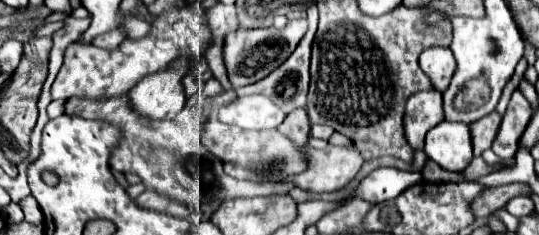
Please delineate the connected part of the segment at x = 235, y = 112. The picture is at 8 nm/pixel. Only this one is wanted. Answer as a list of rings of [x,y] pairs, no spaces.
[[[242,96],[220,108],[218,120],[224,124],[234,124],[244,130],[266,130],[278,128],[287,114],[274,102],[264,100],[264,96]]]

